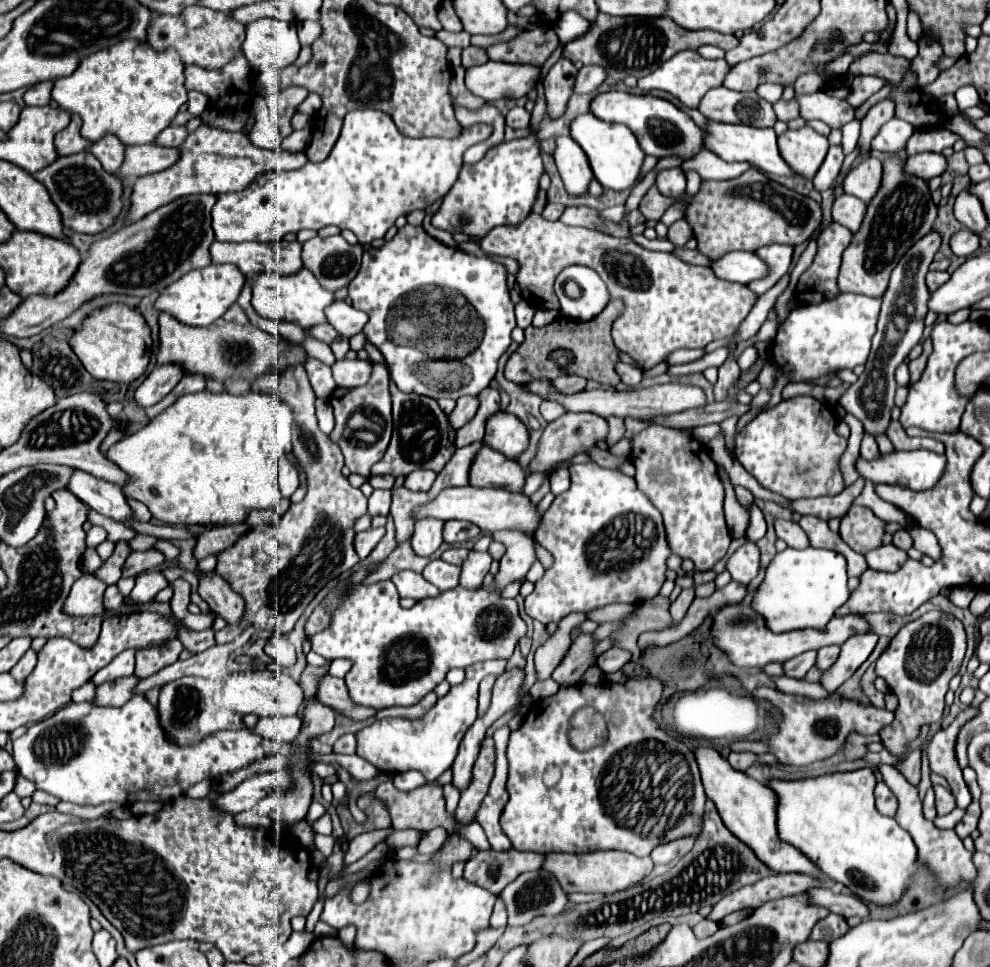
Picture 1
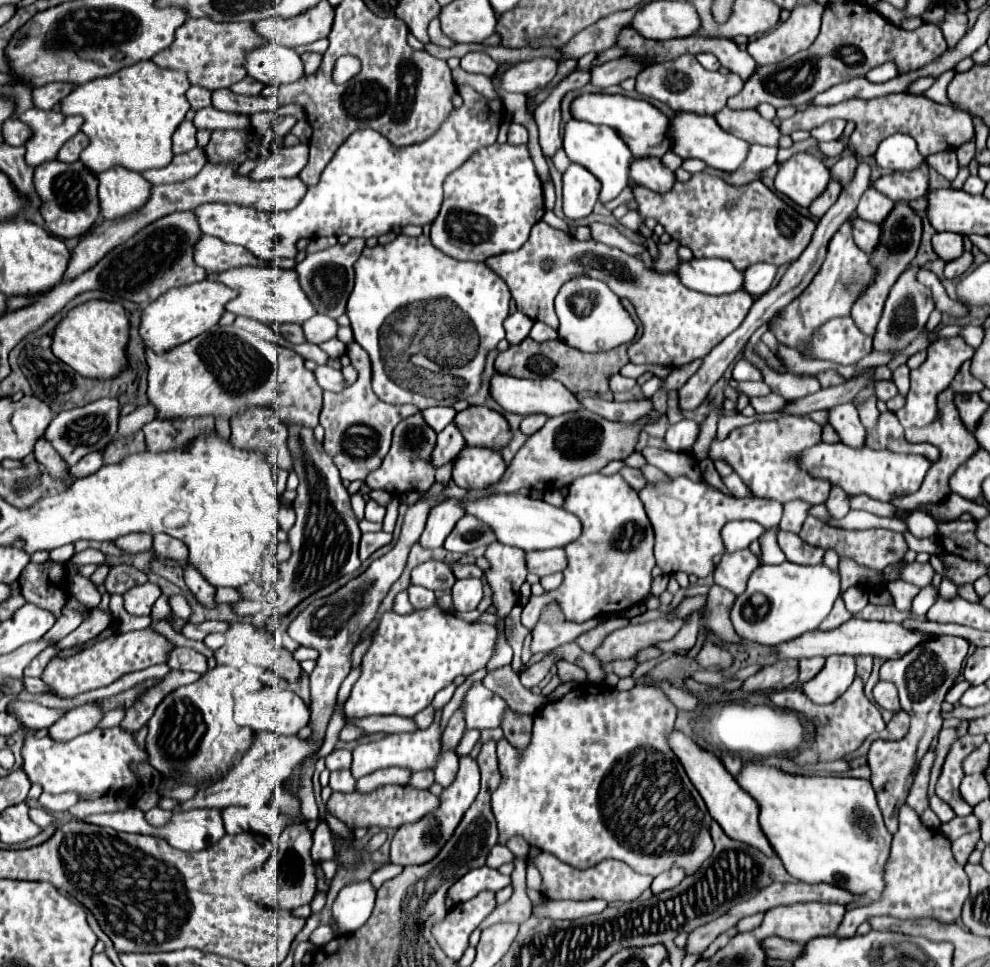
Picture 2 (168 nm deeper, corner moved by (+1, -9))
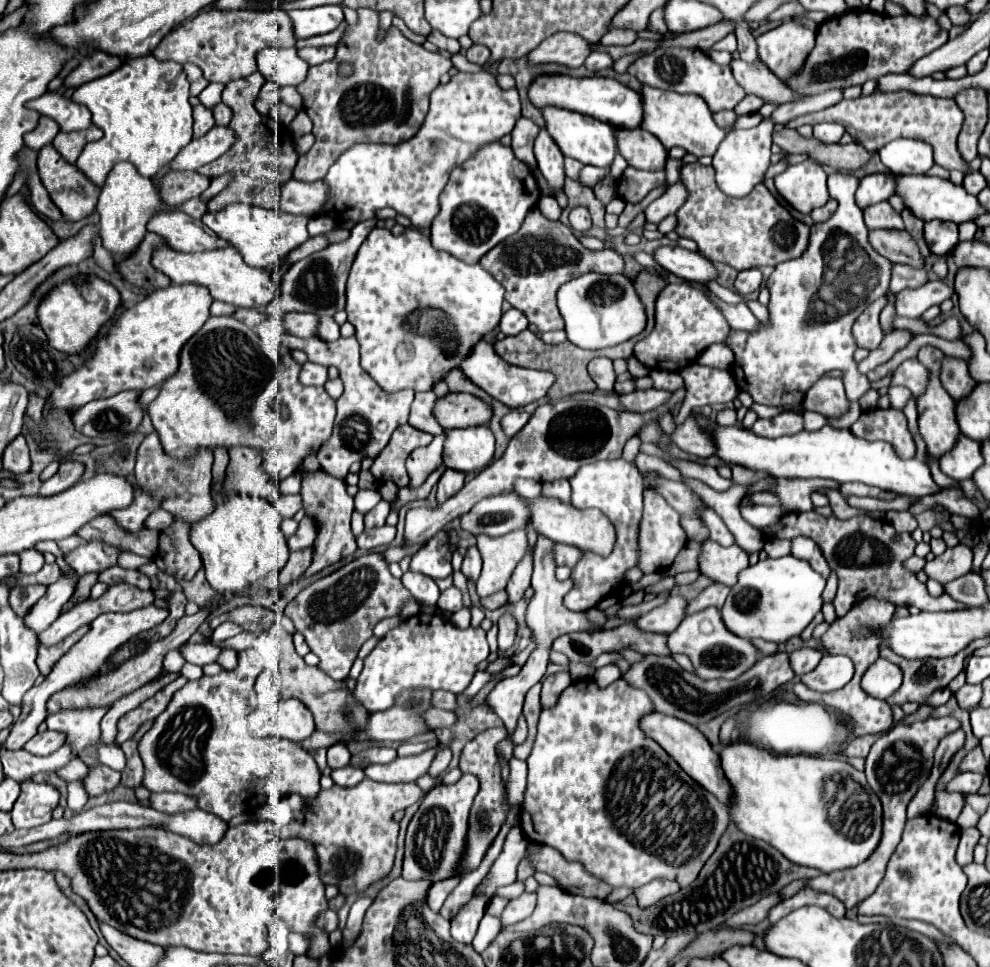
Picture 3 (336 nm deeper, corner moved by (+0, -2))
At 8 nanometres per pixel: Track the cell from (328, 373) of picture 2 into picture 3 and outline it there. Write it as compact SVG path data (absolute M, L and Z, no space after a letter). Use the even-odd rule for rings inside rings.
M304 362L302 364L302 372L300 372L300 384L308 384L308 386L324 386L324 382L328 380L328 370L320 364L314 362Z

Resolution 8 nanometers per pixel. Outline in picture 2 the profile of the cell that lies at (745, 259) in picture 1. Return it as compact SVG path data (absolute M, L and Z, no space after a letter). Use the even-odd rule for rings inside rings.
M691 259L689 263L681 263L677 273L679 273L679 279L683 285L687 285L689 289L695 289L699 293L707 293L707 295L735 293L735 291L743 289L743 283L745 283L743 271L739 271L727 259Z

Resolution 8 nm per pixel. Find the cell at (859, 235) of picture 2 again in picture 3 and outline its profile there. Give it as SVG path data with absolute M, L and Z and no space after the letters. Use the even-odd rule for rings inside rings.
M870 230L868 240L874 246L874 250L888 258L890 262L908 264L912 268L924 268L924 258L918 250L918 244L908 232Z

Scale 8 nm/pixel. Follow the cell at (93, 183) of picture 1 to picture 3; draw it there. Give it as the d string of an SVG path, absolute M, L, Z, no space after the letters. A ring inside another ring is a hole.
M52 144L44 146L40 152L38 152L38 160L36 160L36 168L38 168L38 176L40 180L44 182L44 188L48 192L48 196L54 200L54 204L60 208L60 212L64 214L66 220L82 220L86 216L90 216L96 208L96 202L98 202L98 188L74 166L74 164L68 164Z

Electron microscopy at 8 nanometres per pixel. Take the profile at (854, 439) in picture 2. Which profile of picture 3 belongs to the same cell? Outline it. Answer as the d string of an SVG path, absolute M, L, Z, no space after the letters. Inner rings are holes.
M822 376L806 394L804 408L822 416L840 416L848 408L844 384L840 378Z

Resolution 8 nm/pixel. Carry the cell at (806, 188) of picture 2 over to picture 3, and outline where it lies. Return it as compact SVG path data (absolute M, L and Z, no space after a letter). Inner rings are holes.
M804 160L796 166L788 166L774 178L778 194L798 212L810 214L828 202L826 172L820 164Z

